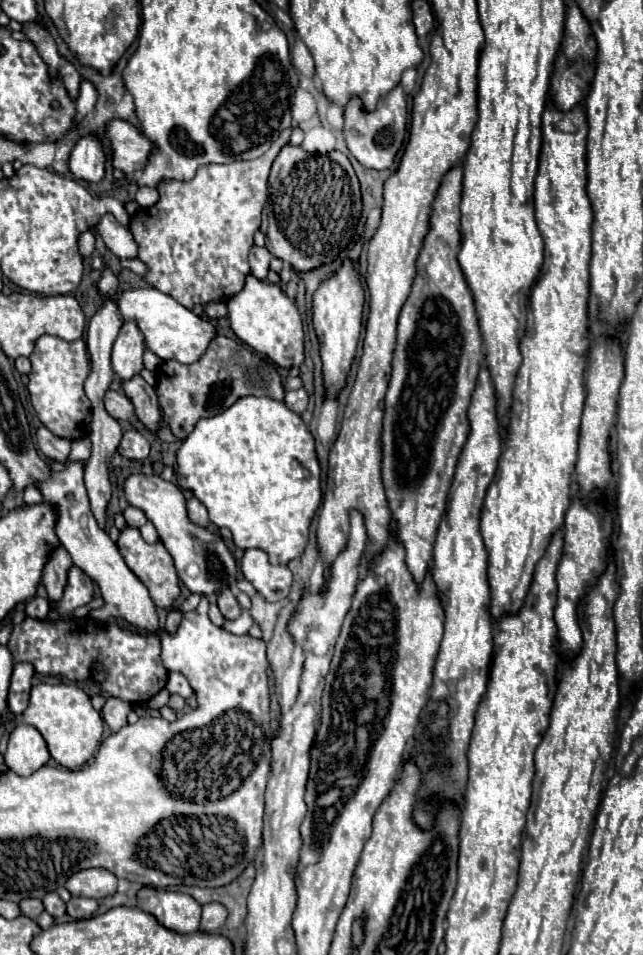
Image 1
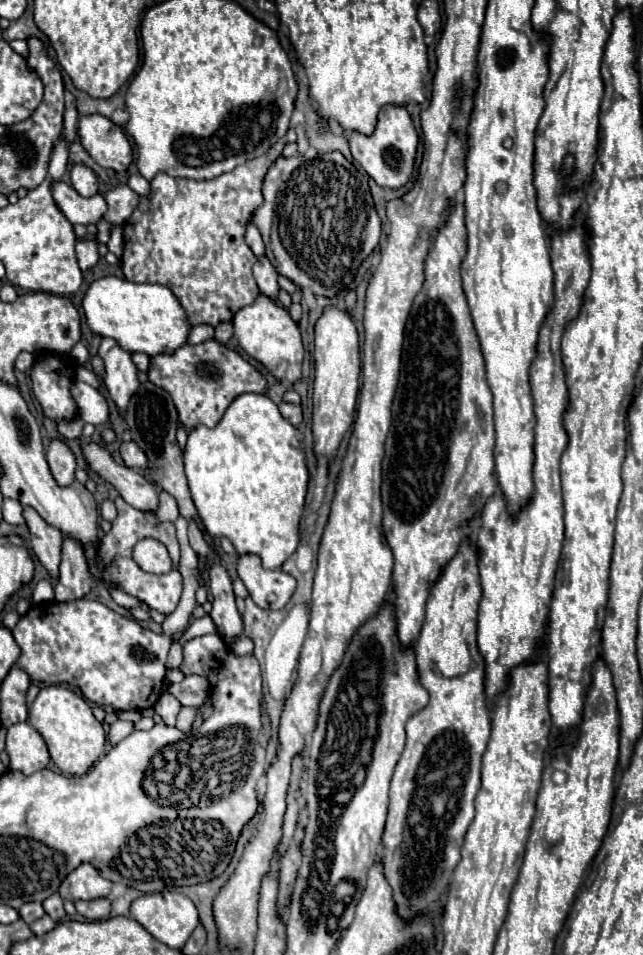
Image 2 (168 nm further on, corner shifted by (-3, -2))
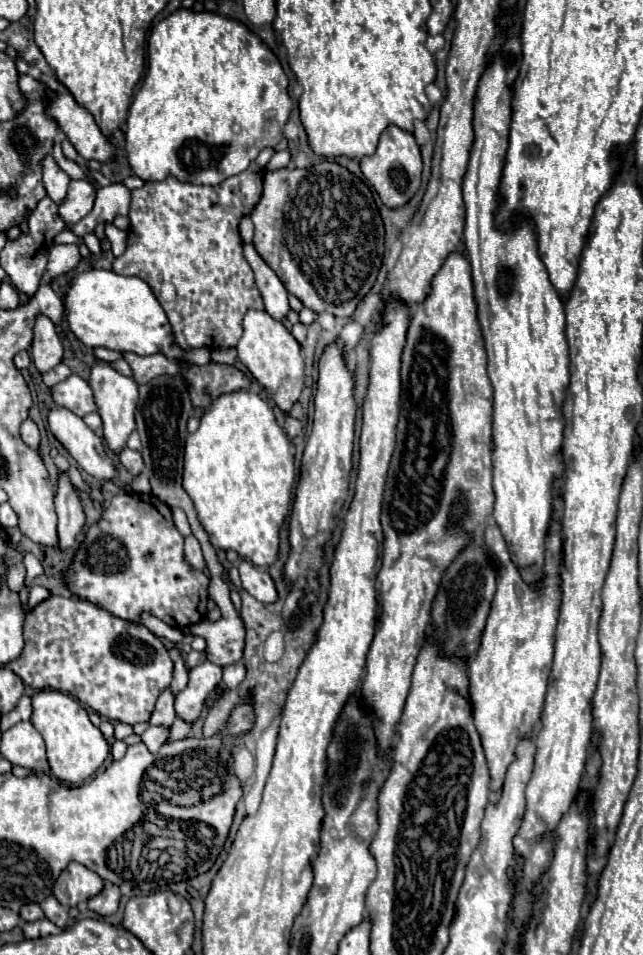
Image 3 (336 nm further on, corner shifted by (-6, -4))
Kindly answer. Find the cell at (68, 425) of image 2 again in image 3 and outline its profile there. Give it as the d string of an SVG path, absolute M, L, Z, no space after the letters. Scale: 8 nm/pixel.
M52 408L48 412L48 428L88 474L98 480L112 480L116 476L114 464L104 452L104 442L80 416L64 408Z

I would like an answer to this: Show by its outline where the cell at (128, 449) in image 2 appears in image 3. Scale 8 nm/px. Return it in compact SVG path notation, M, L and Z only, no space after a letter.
M124 448L124 450L120 452L120 462L122 462L122 466L124 466L130 474L134 474L134 476L138 476L138 474L144 470L144 462L142 462L140 452L130 450L130 448Z

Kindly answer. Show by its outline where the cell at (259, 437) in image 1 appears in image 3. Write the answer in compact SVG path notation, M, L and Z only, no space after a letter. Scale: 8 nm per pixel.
M236 390L218 396L200 418L200 428L188 434L184 444L182 488L192 498L198 520L216 550L236 550L254 566L270 566L278 558L278 530L292 506L292 484L296 478L290 440L276 424L274 410L258 394Z

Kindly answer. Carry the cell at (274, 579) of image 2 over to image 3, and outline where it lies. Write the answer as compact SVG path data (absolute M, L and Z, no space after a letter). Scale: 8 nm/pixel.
M242 560L238 566L240 572L240 580L242 580L242 588L254 596L260 602L274 602L276 600L276 586L270 578L268 572L258 570L254 564L250 564L248 560Z

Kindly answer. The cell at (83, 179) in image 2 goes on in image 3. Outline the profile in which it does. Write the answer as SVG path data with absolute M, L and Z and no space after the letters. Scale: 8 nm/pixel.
M72 180L66 198L58 204L58 214L66 224L76 224L94 206L96 188L84 180Z

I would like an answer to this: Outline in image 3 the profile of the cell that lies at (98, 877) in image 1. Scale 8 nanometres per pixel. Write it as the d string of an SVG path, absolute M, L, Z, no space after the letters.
M70 862L54 882L52 892L58 902L76 906L78 902L84 902L96 896L102 888L104 888L104 882L96 872L88 870L78 862Z

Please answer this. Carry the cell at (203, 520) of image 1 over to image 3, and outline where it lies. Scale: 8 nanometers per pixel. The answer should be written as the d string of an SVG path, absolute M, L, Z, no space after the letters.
M192 534L184 542L184 560L194 570L206 570L206 562L204 562L204 556L202 556L202 550L200 550L200 542Z

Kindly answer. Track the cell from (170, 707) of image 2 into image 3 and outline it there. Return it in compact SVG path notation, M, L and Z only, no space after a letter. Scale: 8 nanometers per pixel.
M148 726L146 732L142 734L142 742L148 746L148 750L152 754L156 754L160 750L160 746L166 742L170 730L160 730L160 726Z

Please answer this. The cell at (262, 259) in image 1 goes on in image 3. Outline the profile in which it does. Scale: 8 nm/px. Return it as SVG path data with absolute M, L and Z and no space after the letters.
M242 244L244 248L244 258L248 260L248 264L254 270L256 276L256 286L262 294L262 300L266 304L266 312L274 318L274 320L286 320L290 306L288 306L288 292L284 290L284 284L280 282L280 278L274 274L274 270L256 254L252 244Z

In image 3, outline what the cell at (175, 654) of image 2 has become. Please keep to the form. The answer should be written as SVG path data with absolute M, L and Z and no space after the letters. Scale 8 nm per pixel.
M164 690L164 694L160 694L158 702L156 702L156 708L148 720L150 726L164 726L164 728L170 728L172 722L176 718L176 712L174 712L174 696L170 690Z

